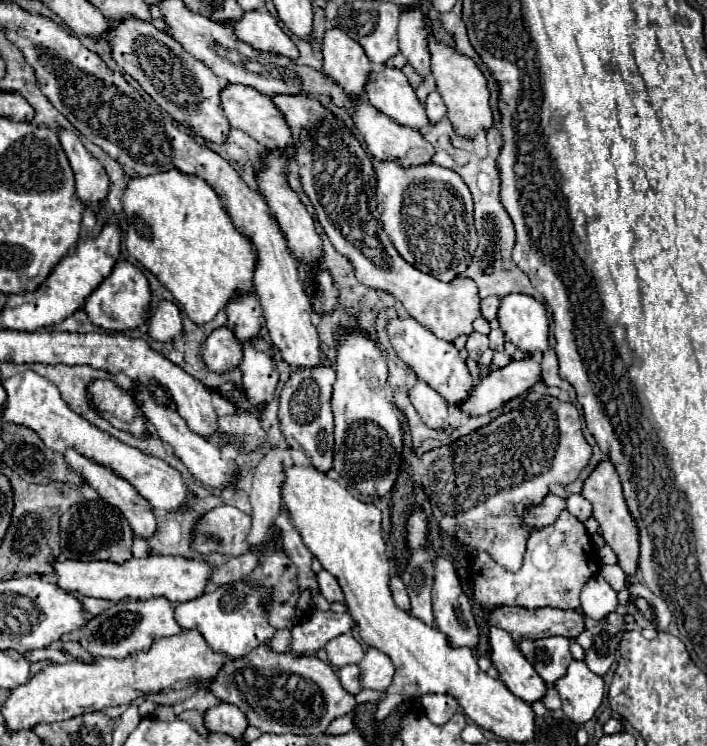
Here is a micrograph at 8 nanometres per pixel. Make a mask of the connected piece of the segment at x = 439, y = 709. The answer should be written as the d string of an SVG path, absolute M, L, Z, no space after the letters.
M422 695L422 711L434 725L444 725L458 709L458 701L452 695Z

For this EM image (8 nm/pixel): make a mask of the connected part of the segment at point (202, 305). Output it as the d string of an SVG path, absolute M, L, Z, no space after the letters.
M172 169L160 175L130 177L122 195L128 219L126 249L176 297L196 325L210 323L232 299L254 293L258 249L240 233L216 191L196 175Z

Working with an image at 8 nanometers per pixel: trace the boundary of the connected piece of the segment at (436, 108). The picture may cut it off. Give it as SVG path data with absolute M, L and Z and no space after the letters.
M432 91L428 97L426 97L426 115L430 119L430 125L436 125L444 115L446 115L446 107L442 103L442 97L438 95L438 91Z

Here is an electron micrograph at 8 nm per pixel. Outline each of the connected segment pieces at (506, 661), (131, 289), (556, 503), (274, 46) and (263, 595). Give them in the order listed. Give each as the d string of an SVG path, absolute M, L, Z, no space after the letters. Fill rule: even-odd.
M490 625L490 661L498 669L504 685L522 701L540 701L546 695L546 683L534 671L534 667L520 653L518 645L510 639L510 633Z
M118 261L112 273L88 295L84 311L88 313L94 325L106 331L128 331L146 323L148 305L150 305L150 287L144 273L128 261Z
M550 487L550 493L544 497L542 503L538 505L530 505L520 513L520 523L526 527L544 527L550 525L552 521L556 521L558 513L562 509L566 509L566 501L562 497L556 495L569 495L564 491L564 487ZM554 494L554 495L552 495Z
M266 9L244 13L244 17L232 23L232 27L238 39L242 39L258 51L284 55L288 59L300 57L294 41L280 29L278 21Z
M236 581L220 585L212 591L206 591L202 597L196 597L186 603L178 603L174 613L182 629L198 629L206 643L224 653L230 659L244 657L252 649L266 645L276 629L268 623L268 603L272 601L272 589L266 585L254 585L250 581Z

